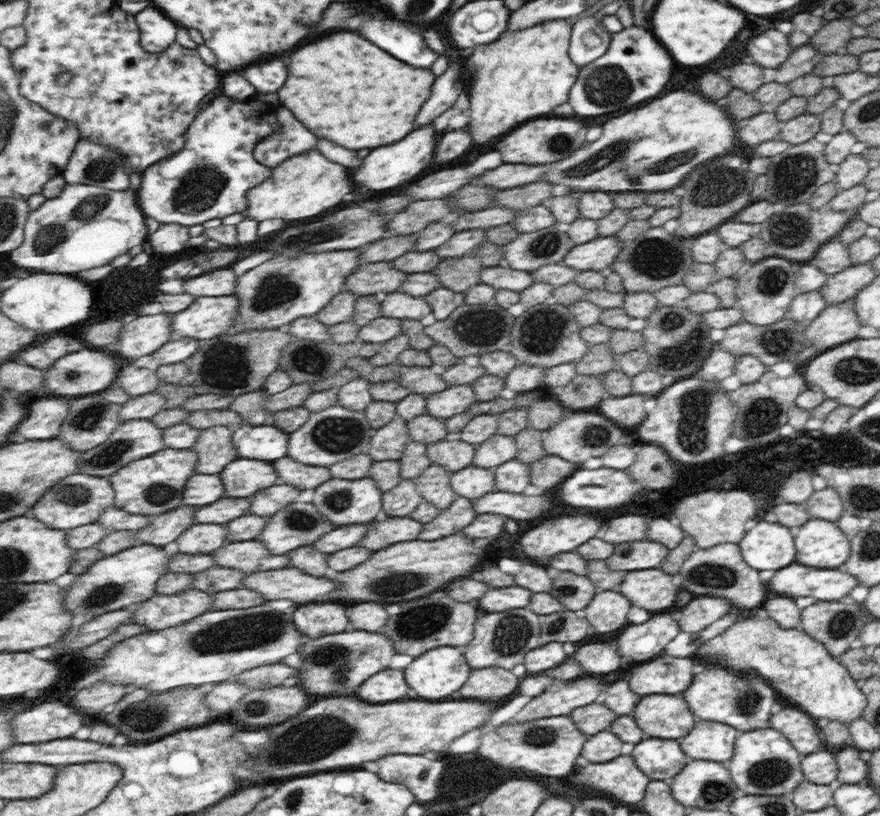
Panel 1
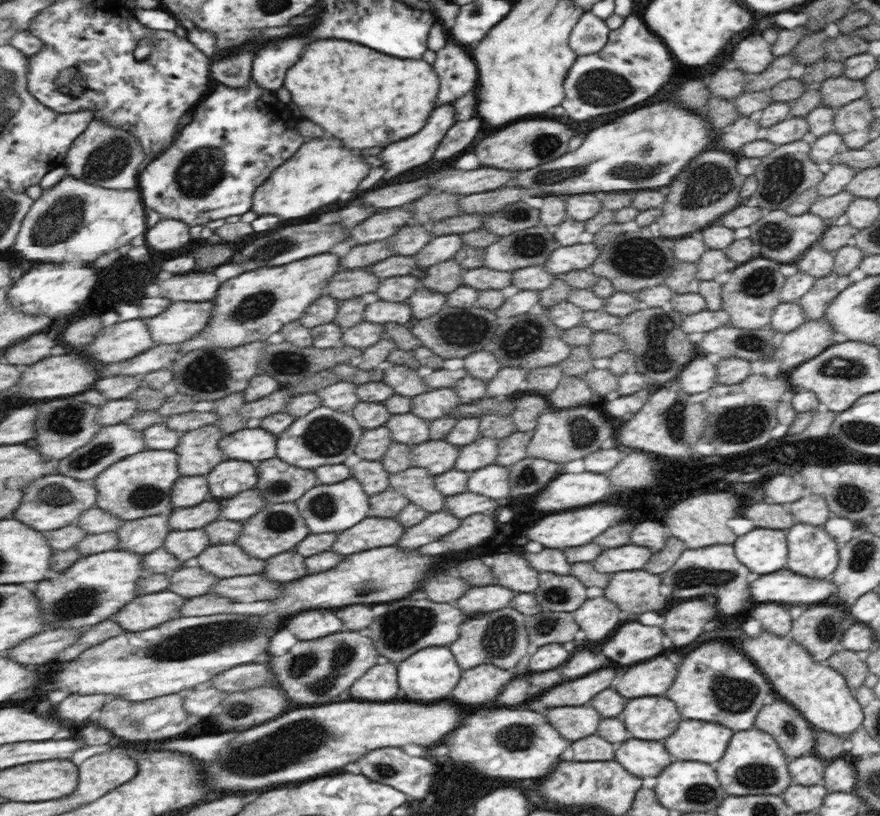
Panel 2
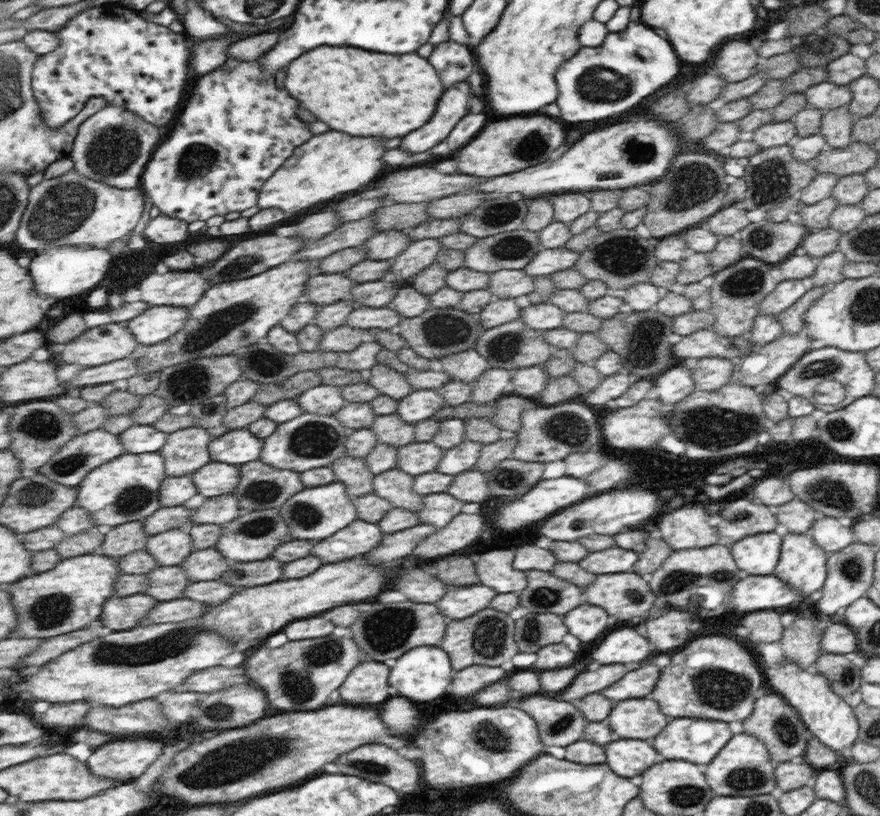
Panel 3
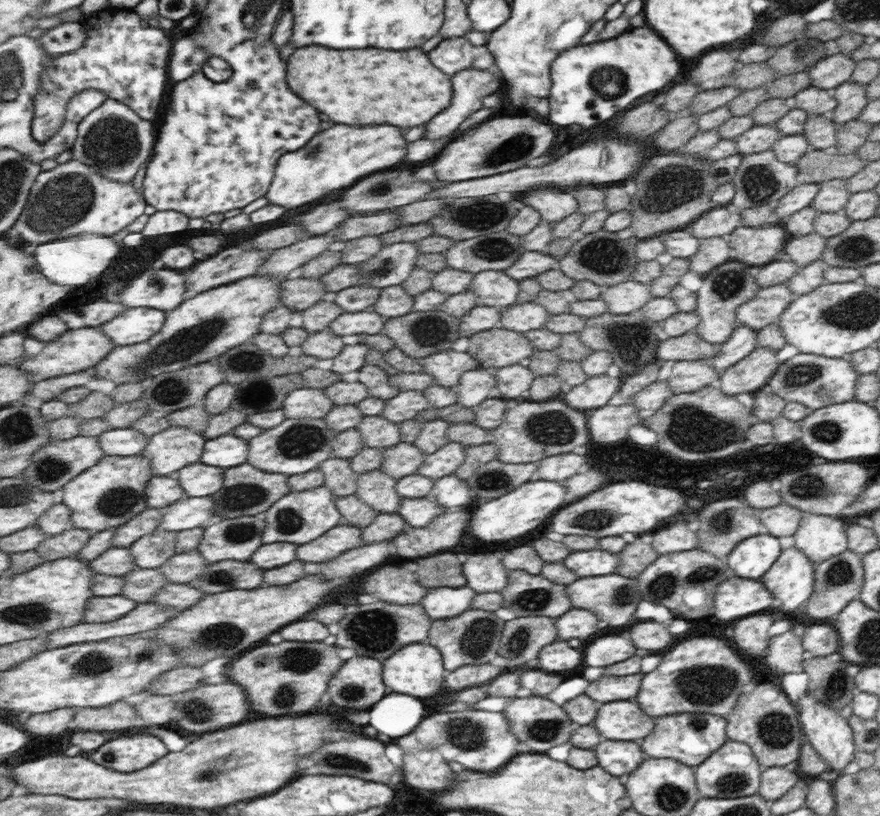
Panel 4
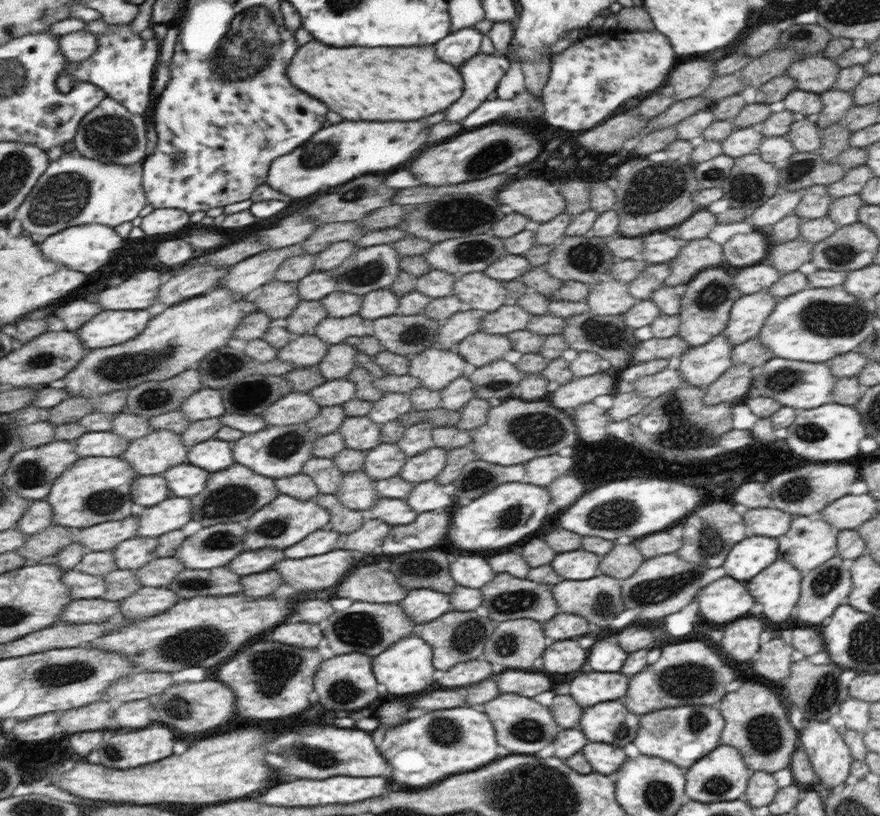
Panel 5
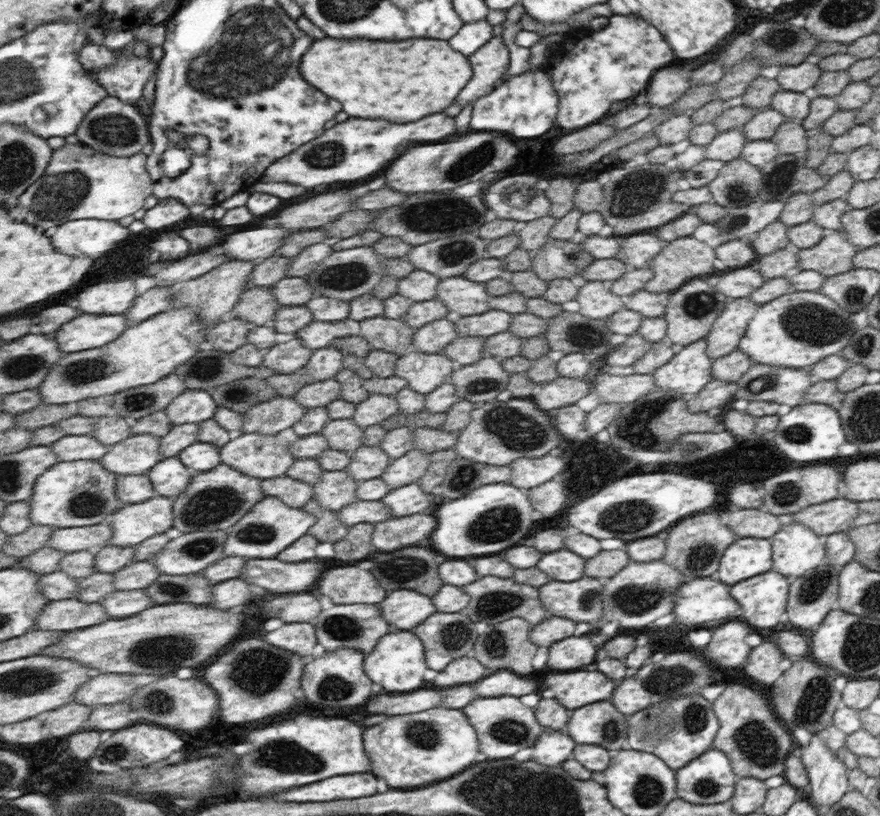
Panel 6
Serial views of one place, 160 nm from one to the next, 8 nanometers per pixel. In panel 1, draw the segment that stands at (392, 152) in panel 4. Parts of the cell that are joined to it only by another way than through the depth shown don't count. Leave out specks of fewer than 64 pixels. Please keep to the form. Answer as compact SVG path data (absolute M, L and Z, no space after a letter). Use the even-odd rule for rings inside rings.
M311 150L285 160L283 164L274 168L274 174L275 176L270 176L263 184L248 192L250 204L245 211L247 218L257 222L271 218L283 218L283 220L313 218L339 206L345 200L345 194L353 192L355 188L351 182L351 172L345 166L325 158L319 150Z

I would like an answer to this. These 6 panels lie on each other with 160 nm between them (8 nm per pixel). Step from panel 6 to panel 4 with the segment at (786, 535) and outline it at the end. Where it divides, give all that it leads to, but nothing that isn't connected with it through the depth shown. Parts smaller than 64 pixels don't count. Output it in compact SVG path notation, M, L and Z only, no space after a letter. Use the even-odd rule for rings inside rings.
M804 514L791 538L792 546L813 564L847 550L845 524L830 516Z

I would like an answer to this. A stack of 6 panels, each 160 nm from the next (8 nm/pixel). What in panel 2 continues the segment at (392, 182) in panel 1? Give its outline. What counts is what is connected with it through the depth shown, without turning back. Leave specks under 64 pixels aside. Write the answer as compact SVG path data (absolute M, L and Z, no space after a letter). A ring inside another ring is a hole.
M451 104L439 106L435 110L435 116L431 116L431 120L427 122L427 128L423 128L419 136L411 136L407 140L395 142L389 148L385 148L385 152L381 154L387 168L385 180L397 178L413 168L427 164L435 156L441 140L445 138L447 130L453 128L455 122L457 122L455 106Z

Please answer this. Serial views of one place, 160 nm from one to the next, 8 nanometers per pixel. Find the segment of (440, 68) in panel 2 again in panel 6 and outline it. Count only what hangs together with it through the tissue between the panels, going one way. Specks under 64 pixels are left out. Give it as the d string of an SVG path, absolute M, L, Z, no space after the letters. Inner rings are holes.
M488 19L464 24L458 34L459 36L451 40L451 44L468 57L474 55L481 47L485 47L494 38L493 25Z

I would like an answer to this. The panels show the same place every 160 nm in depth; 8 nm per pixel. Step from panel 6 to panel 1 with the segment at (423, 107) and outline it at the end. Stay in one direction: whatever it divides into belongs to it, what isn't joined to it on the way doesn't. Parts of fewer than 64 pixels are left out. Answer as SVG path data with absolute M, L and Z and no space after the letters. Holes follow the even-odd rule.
M341 32L321 42L309 44L291 56L291 76L287 84L279 90L279 96L281 102L289 110L293 110L293 114L313 134L321 138L329 138L339 146L351 150L363 150L363 148L379 148L379 146L395 144L403 140L409 132L413 132L415 120L423 104L431 96L433 84L435 84L435 74L431 70L413 68L411 64L395 60L395 56L387 54L367 38L353 32Z

